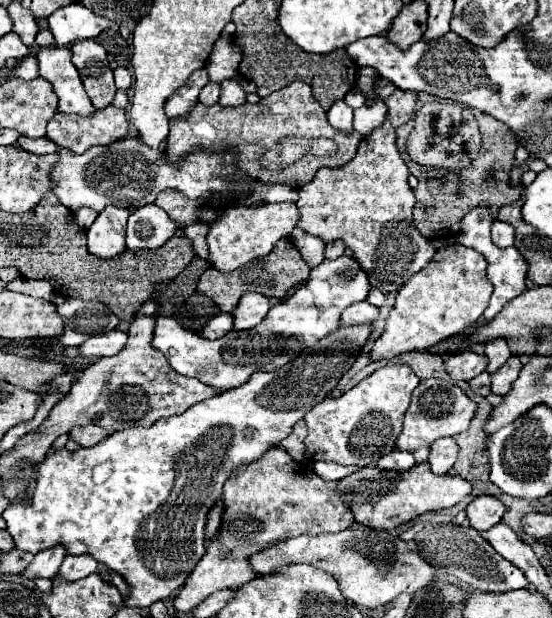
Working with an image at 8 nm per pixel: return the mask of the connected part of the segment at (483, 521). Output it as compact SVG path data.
M480 496L474 502L468 504L466 508L470 526L484 532L490 530L492 526L496 526L502 520L504 514L504 504L492 496Z

